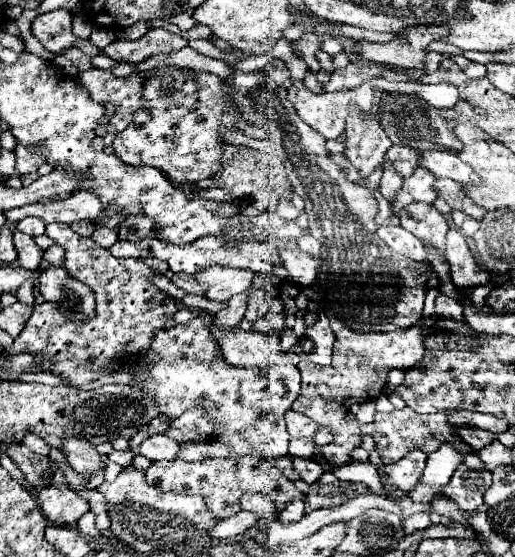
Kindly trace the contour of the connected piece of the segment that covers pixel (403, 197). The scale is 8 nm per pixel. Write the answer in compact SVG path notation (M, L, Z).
M418 167L408 179L404 179L402 189L398 191L398 195L394 199L394 213L402 211L406 205L410 205L414 201L434 203L434 199L438 195L434 189L434 181L436 181L436 177L426 167Z

